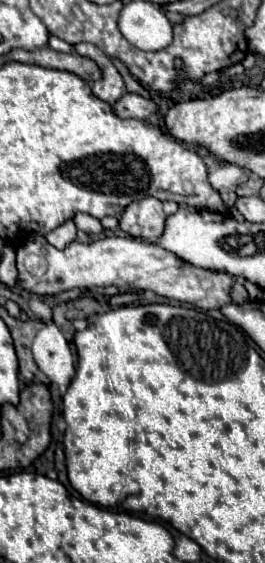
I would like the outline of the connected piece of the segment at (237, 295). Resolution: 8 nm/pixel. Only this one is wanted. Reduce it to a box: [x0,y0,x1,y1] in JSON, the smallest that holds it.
[230,281,248,303]

